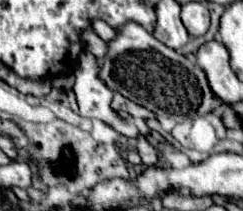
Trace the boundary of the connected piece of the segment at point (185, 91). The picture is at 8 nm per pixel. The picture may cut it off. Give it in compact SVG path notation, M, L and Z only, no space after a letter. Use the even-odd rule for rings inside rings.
M129 21L115 29L117 37L107 41L107 53L99 59L101 79L105 85L121 93L125 99L143 105L145 109L153 111L159 117L173 117L173 119L195 119L197 115L205 115L223 107L211 93L205 73L195 67L191 61L187 63L185 55L175 53L173 49L165 47L157 41L149 31L145 31L139 23Z

